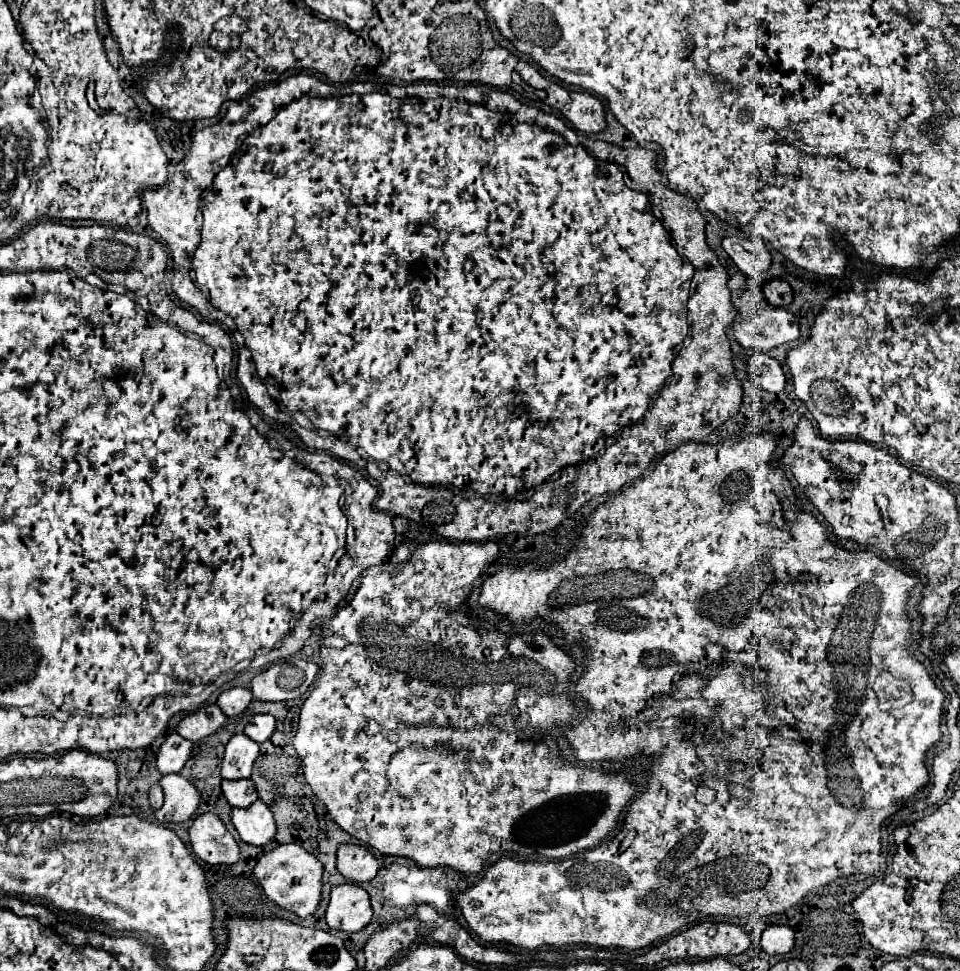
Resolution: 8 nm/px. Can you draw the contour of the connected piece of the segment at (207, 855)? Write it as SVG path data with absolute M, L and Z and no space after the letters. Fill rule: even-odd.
M202 813L190 827L190 843L196 857L210 865L232 865L240 859L240 847L228 835L224 823L214 813Z

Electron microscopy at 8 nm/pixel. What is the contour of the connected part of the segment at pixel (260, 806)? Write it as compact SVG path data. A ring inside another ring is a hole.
M260 799L246 809L232 809L232 823L244 843L264 847L276 835L276 823L268 805Z

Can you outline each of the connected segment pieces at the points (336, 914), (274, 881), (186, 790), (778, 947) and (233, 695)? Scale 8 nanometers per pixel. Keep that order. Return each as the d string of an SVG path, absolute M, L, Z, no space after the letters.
M354 883L338 885L330 893L326 909L326 923L330 929L356 933L364 929L372 919L372 907L368 893Z
M288 843L280 845L274 851L262 855L258 859L258 865L254 867L254 875L258 883L262 885L264 893L282 909L292 911L300 919L310 919L320 905L320 895L322 895L322 863L312 855L306 853L300 845Z
M164 775L160 779L164 789L164 805L162 809L154 811L154 817L162 825L170 823L184 823L196 815L200 805L200 791L182 775Z
M770 925L762 931L758 943L768 955L784 955L794 947L794 931L786 925Z
M234 687L234 689L224 691L224 693L218 697L218 707L220 707L228 717L236 717L236 715L242 715L242 713L246 711L246 707L250 705L252 699L254 699L254 695L252 695L250 689Z

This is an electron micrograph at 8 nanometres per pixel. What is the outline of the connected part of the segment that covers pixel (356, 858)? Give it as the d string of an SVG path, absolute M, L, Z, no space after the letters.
M342 845L338 849L338 871L350 881L366 883L376 877L378 861L364 845Z

